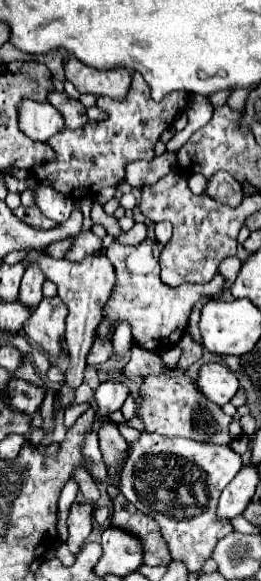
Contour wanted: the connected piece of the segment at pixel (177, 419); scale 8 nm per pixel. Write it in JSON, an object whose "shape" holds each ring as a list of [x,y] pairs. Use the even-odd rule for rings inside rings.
{"shape":[[[147,375],[141,383],[141,405],[137,417],[143,421],[147,433],[159,433],[163,437],[187,437],[205,443],[229,445],[231,433],[229,423],[231,417],[223,413],[217,403],[203,399],[199,387],[195,387],[195,379],[187,375]]]}

